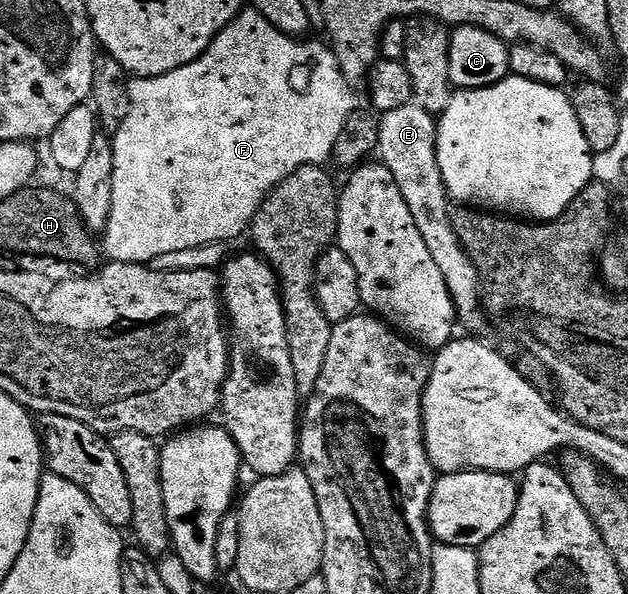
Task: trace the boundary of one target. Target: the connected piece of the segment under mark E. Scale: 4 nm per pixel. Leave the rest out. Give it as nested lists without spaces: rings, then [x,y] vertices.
[[[413,102],[406,106],[398,106],[398,110],[390,110],[379,117],[380,147],[379,159],[394,174],[394,182],[398,182],[398,190],[402,190],[402,198],[406,198],[406,206],[410,206],[410,214],[414,218],[414,226],[418,226],[418,234],[422,234],[422,242],[426,242],[426,250],[430,250],[438,270],[442,270],[442,278],[446,278],[446,286],[452,295],[456,314],[461,325],[469,328],[469,333],[476,334],[486,321],[482,311],[482,285],[480,272],[476,264],[468,256],[462,246],[458,234],[452,225],[450,197],[442,170],[438,166],[436,153],[436,133],[438,120],[419,104]]]

